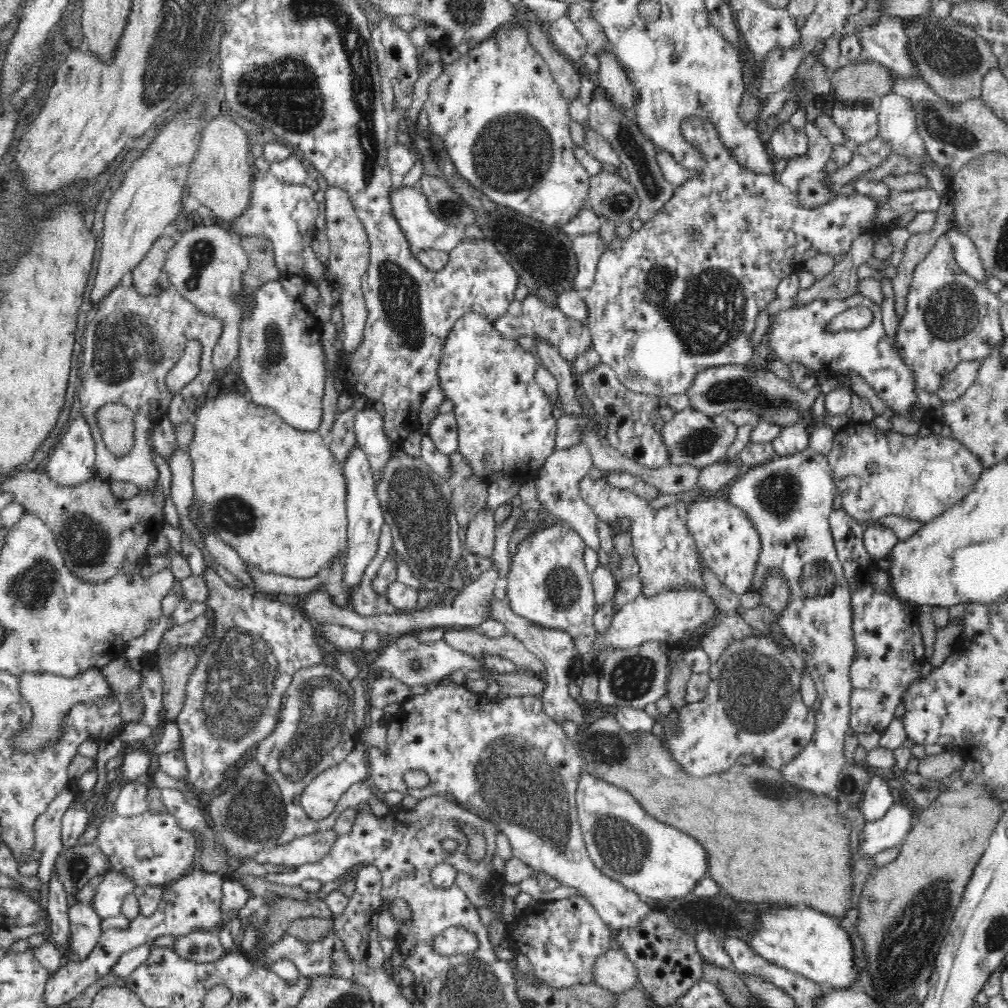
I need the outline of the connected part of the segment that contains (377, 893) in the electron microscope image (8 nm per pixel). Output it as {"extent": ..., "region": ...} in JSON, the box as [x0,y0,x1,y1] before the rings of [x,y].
{"extent":[333,866,388,970],"region":[[[365,866],[358,870],[356,877],[356,889],[354,895],[349,900],[344,913],[334,919],[333,930],[340,937],[342,945],[346,947],[348,956],[358,962],[366,962],[368,966],[373,966],[375,970],[384,969],[384,962],[388,961],[380,947],[380,938],[377,922],[380,918],[382,897],[381,888],[383,886],[382,873],[376,866]]]}

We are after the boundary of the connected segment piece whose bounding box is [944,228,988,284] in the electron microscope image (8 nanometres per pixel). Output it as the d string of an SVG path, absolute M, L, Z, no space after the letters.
M951 228L944 233L952 243L954 258L956 258L956 262L961 266L961 269L966 271L974 280L986 284L986 274L988 272L982 264L976 245L956 228Z

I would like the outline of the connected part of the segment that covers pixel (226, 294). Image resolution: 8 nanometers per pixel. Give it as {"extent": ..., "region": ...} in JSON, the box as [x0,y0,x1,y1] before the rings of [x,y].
{"extent":[163,222,249,374],"region":[[[207,222],[191,227],[179,241],[175,241],[163,266],[171,286],[193,304],[194,310],[221,322],[222,330],[212,355],[212,365],[218,374],[226,373],[226,367],[237,358],[239,352],[242,314],[241,306],[238,305],[238,290],[244,286],[243,274],[249,263],[240,239],[238,234]]]}

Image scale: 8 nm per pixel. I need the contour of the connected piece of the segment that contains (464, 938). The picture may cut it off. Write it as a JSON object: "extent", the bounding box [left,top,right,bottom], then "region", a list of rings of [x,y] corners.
{"extent":[431,926,478,956],"region":[[[461,926],[445,928],[438,936],[431,940],[431,945],[440,956],[464,954],[474,952],[478,948],[478,939],[471,930]]]}

